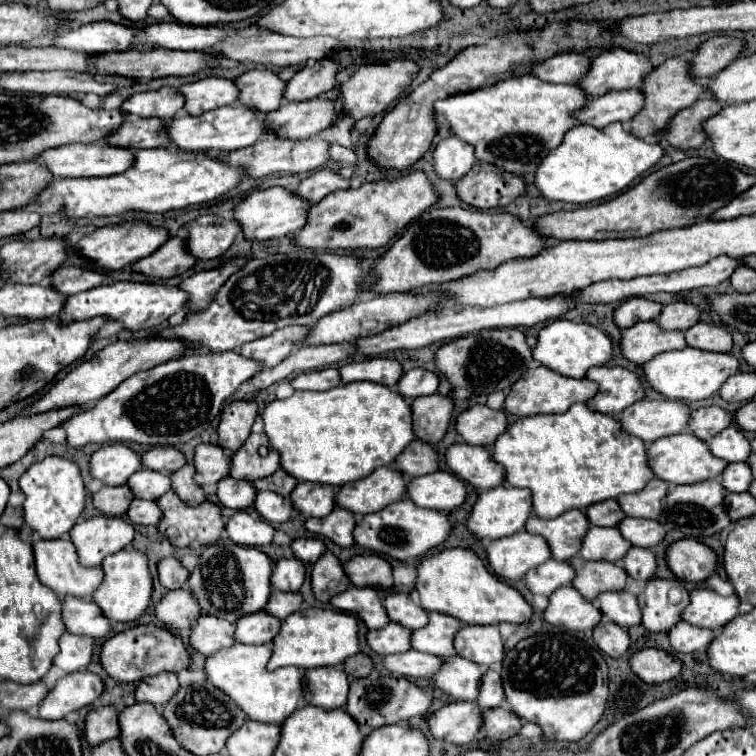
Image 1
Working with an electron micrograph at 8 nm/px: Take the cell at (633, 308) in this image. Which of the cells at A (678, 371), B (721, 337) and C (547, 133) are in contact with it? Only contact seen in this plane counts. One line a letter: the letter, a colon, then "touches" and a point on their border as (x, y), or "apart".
A: apart
B: apart
C: apart

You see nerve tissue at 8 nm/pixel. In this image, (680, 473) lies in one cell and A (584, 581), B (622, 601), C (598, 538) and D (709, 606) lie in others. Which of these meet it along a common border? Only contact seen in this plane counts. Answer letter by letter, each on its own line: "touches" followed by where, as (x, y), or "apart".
A: apart
B: apart
C: apart
D: apart

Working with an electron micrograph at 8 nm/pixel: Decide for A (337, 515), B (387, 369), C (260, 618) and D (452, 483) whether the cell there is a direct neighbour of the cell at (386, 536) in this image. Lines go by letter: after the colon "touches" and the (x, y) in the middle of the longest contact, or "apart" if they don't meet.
A: touches (353, 529)
B: apart
C: apart
D: touches (427, 507)

